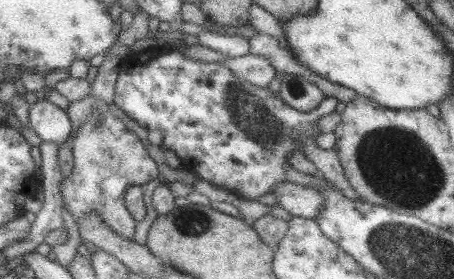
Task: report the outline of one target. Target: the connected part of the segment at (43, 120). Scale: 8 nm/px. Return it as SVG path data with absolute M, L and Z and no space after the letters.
M47 99L38 100L30 106L29 111L31 128L42 141L53 141L58 147L68 137L72 124L66 116L66 112L53 105Z

